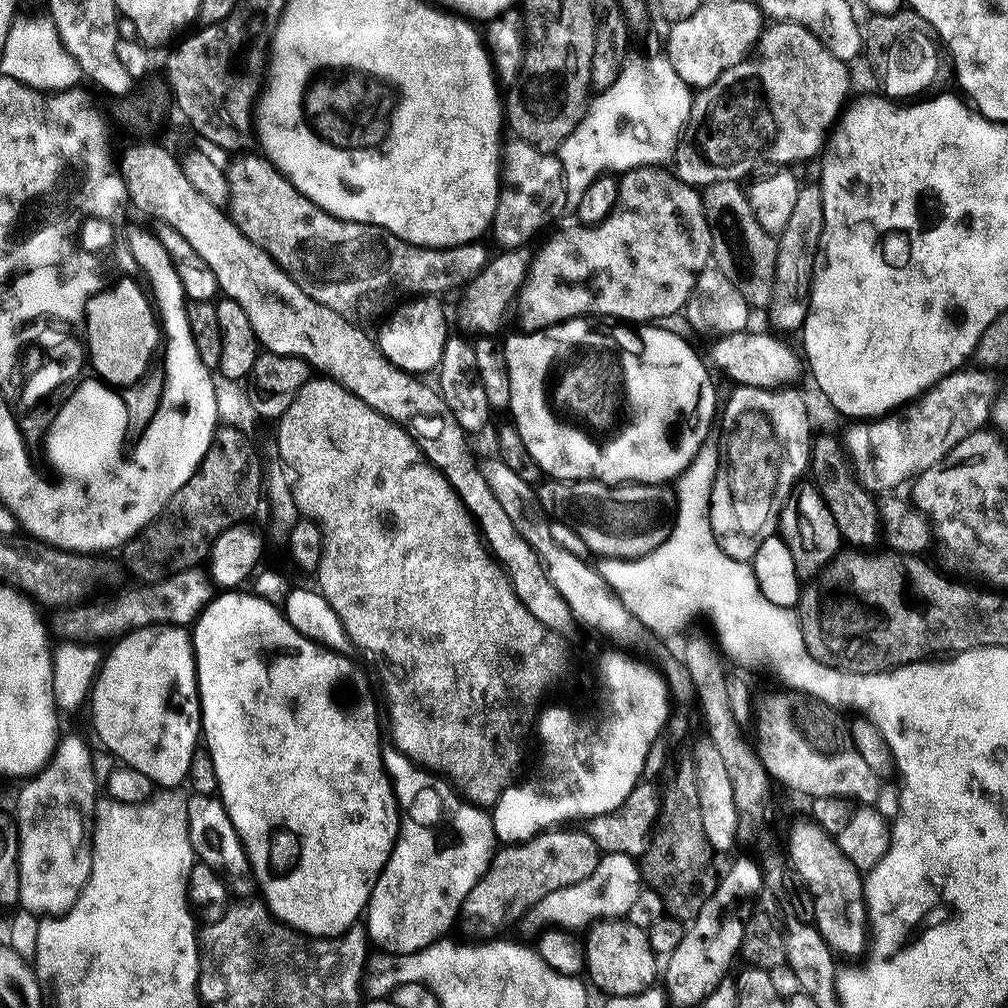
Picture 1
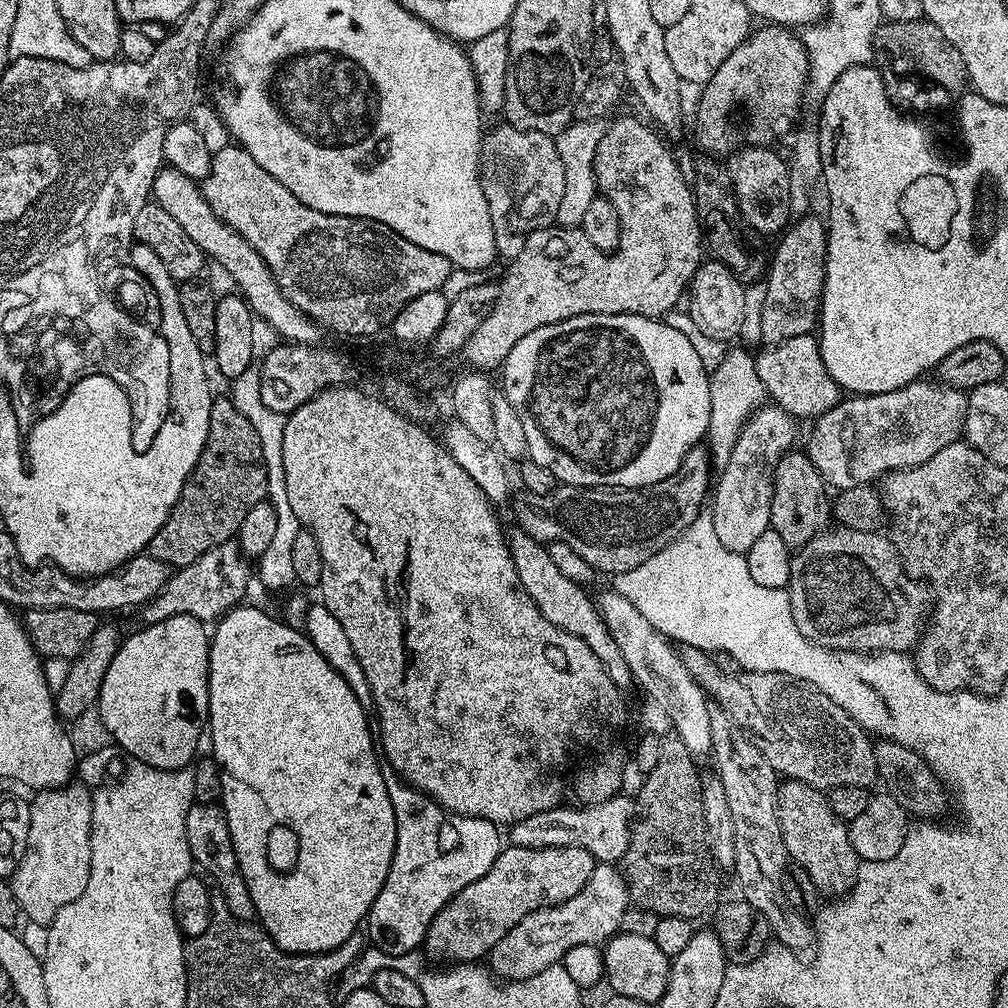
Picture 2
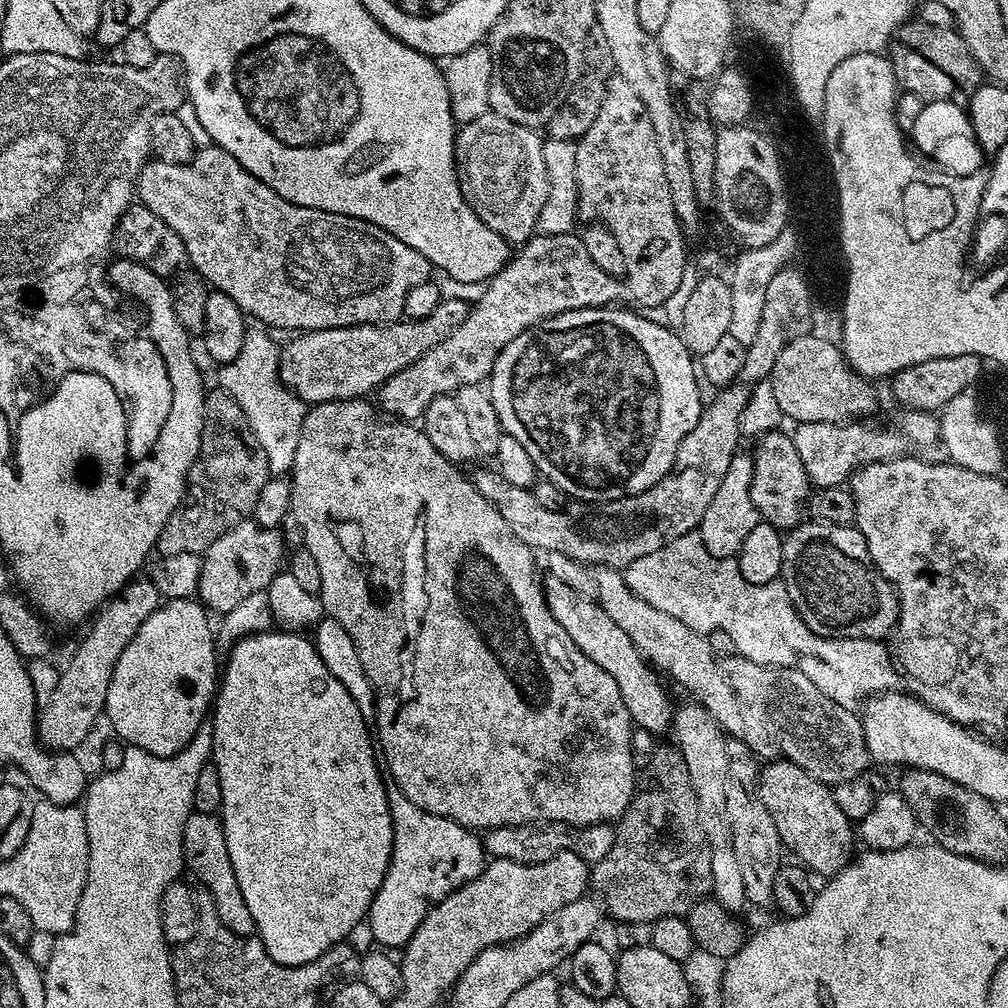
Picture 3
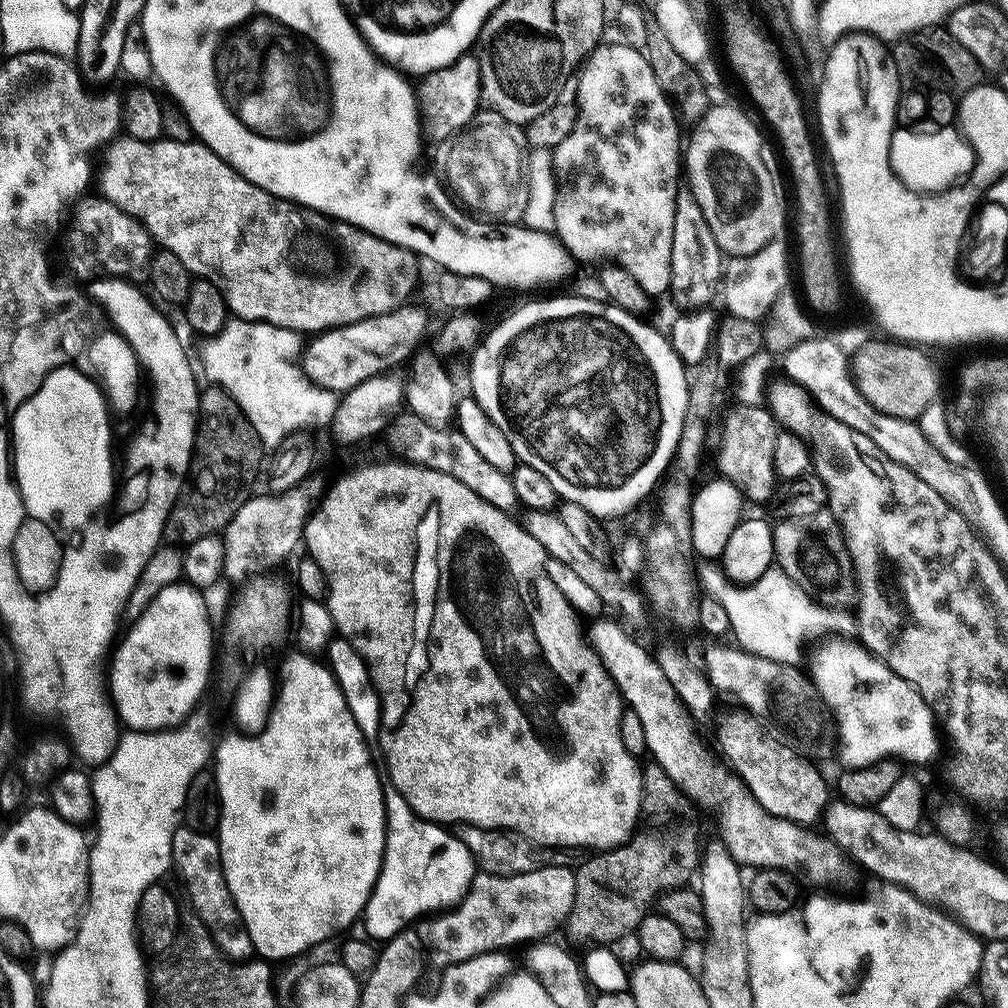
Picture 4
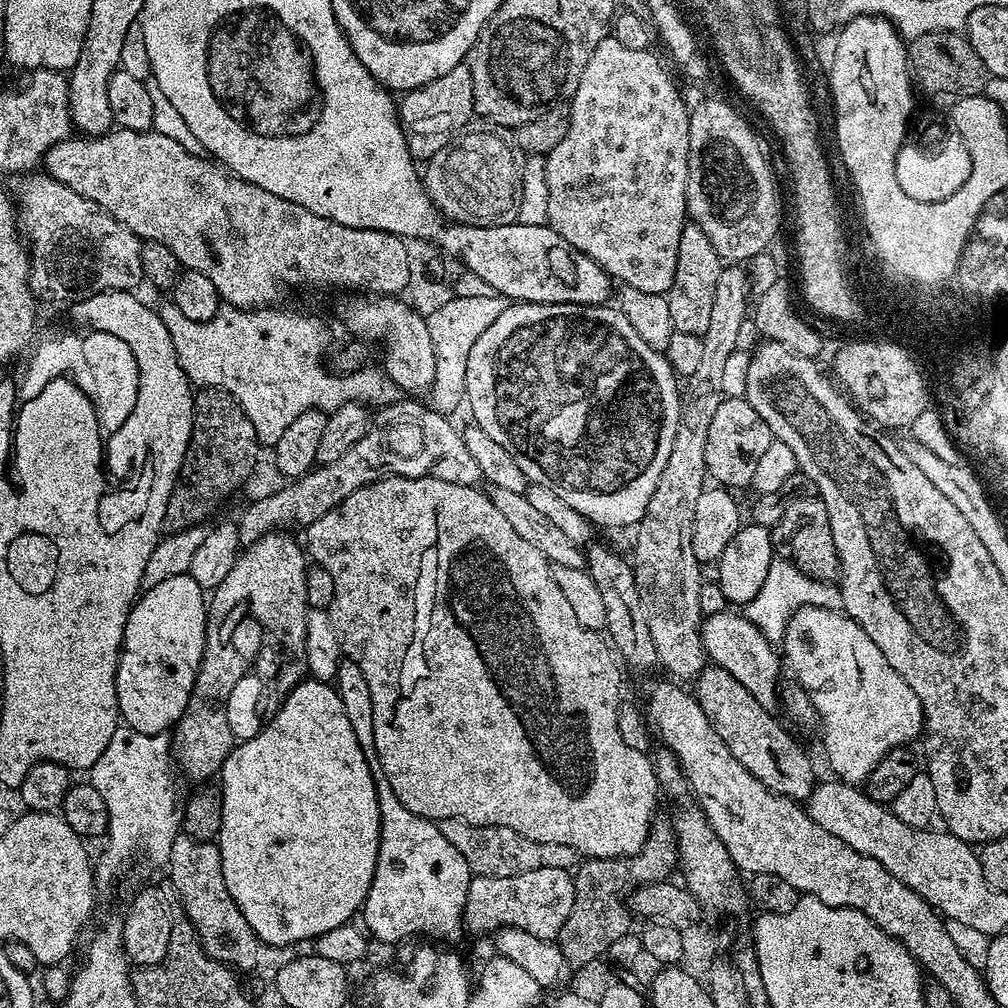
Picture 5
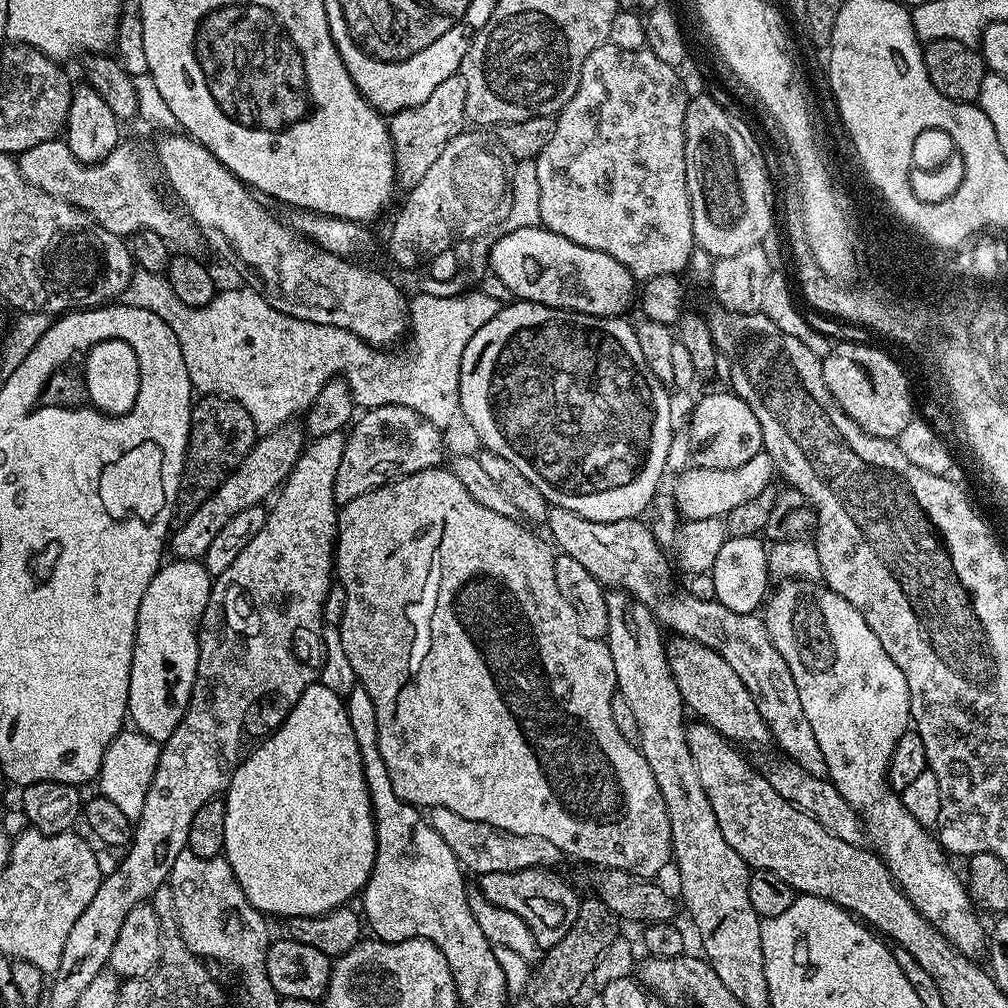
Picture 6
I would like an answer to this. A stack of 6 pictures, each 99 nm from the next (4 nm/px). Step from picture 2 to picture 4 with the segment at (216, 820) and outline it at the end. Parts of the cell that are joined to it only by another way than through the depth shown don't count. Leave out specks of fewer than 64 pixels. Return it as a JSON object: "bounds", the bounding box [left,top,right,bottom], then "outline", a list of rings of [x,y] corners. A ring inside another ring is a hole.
{"bounds":[172,826,253,962],"outline":[[[180,826],[176,829],[172,839],[172,862],[175,871],[180,871],[180,876],[184,879],[184,888],[188,891],[188,900],[191,911],[195,912],[196,917],[208,928],[208,934],[216,942],[216,947],[233,962],[243,962],[253,955],[250,934],[240,917],[238,906],[226,886],[224,871],[220,865],[220,841],[215,835],[207,831],[193,828],[191,826]]]}

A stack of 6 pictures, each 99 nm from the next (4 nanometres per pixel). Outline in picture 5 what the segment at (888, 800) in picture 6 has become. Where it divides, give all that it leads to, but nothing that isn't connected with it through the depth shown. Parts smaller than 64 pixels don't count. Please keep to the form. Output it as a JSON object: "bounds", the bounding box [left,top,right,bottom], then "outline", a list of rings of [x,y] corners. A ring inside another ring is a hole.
{"bounds":[782,603,924,786],"outline":[[[810,603],[796,608],[789,617],[784,630],[782,652],[787,667],[789,664],[796,675],[795,683],[807,692],[816,710],[818,725],[824,731],[824,752],[832,767],[831,775],[845,784],[860,786],[872,775],[878,762],[889,750],[907,745],[912,742],[908,740],[921,735],[924,713],[914,690],[910,690],[898,670],[890,666],[880,647],[858,621],[852,620],[839,607],[819,608]]]}

